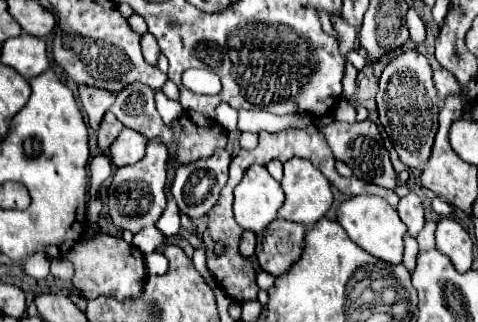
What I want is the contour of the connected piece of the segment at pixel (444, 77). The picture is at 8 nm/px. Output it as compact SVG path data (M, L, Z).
M444 68L434 71L434 83L436 83L436 89L438 89L438 95L444 97L444 95L450 95L458 89L458 83L454 79L452 73L444 71Z

